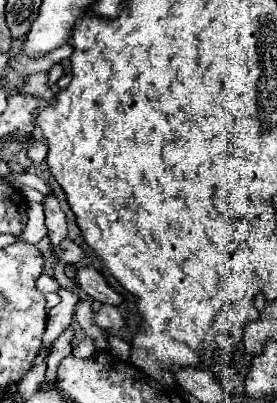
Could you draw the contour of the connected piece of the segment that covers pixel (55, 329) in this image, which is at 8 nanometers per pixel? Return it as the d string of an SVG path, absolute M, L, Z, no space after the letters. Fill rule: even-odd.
M66 288L58 290L60 294L60 304L54 306L48 312L48 322L46 322L46 332L44 332L44 346L52 348L52 342L64 332L64 328L70 324L72 314L74 314L74 306L78 304L78 296Z

